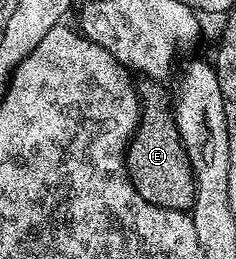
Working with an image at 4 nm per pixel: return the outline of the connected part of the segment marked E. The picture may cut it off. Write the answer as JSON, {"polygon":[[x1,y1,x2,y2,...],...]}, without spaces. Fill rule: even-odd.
{"polygon":[[157,80,138,81,139,125,127,145,127,176,145,202,171,212,187,212,194,206,194,175,178,134,172,99,163,87]]}

